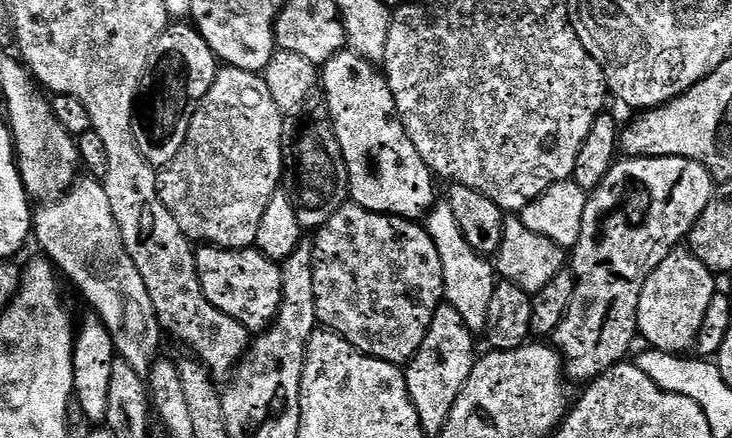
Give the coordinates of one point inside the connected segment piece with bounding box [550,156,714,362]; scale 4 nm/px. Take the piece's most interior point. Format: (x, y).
(644, 207)

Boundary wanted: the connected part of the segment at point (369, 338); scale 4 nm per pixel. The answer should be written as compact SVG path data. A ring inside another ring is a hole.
M355 202L342 205L331 218L319 225L320 232L314 239L314 259L312 261L312 278L314 280L314 306L316 307L316 319L325 329L338 333L350 346L354 346L359 352L365 352L367 356L373 356L379 360L385 360L391 364L407 365L412 355L422 346L422 338L426 338L426 330L434 318L434 314L440 309L445 299L442 261L435 249L434 242L428 233L427 227L411 220L404 220L401 216L385 216L382 212L371 212Z

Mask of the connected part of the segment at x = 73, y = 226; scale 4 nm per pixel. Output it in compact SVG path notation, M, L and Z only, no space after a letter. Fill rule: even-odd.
M43 127L40 140L34 144L35 150L52 152L40 160L40 173L35 173L34 185L27 191L29 197L40 201L34 212L34 240L40 243L40 248L61 273L64 272L76 283L77 288L86 299L92 303L97 312L99 323L103 324L113 340L115 355L125 360L141 378L147 377L152 371L157 359L156 351L160 348L160 332L162 336L162 321L156 317L156 303L146 290L146 282L142 282L142 274L138 274L138 266L134 266L132 256L126 250L120 227L111 213L107 190L99 179L84 180L76 189L70 192L74 177L80 166L80 152L75 144L73 135L65 130L52 131Z

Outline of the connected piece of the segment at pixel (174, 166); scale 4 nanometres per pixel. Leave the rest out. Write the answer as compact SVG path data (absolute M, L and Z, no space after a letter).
M227 66L221 67L216 73L214 82L210 90L202 98L202 102L196 108L196 113L190 118L190 130L186 130L186 142L182 150L165 168L159 169L159 191L162 202L165 203L166 210L174 214L174 222L186 234L189 240L200 246L211 246L214 248L251 248L258 238L258 225L262 222L262 214L266 214L266 206L270 206L270 198L281 187L284 175L284 129L286 127L285 113L274 102L270 94L270 86L264 81L263 75L246 70L238 70Z

